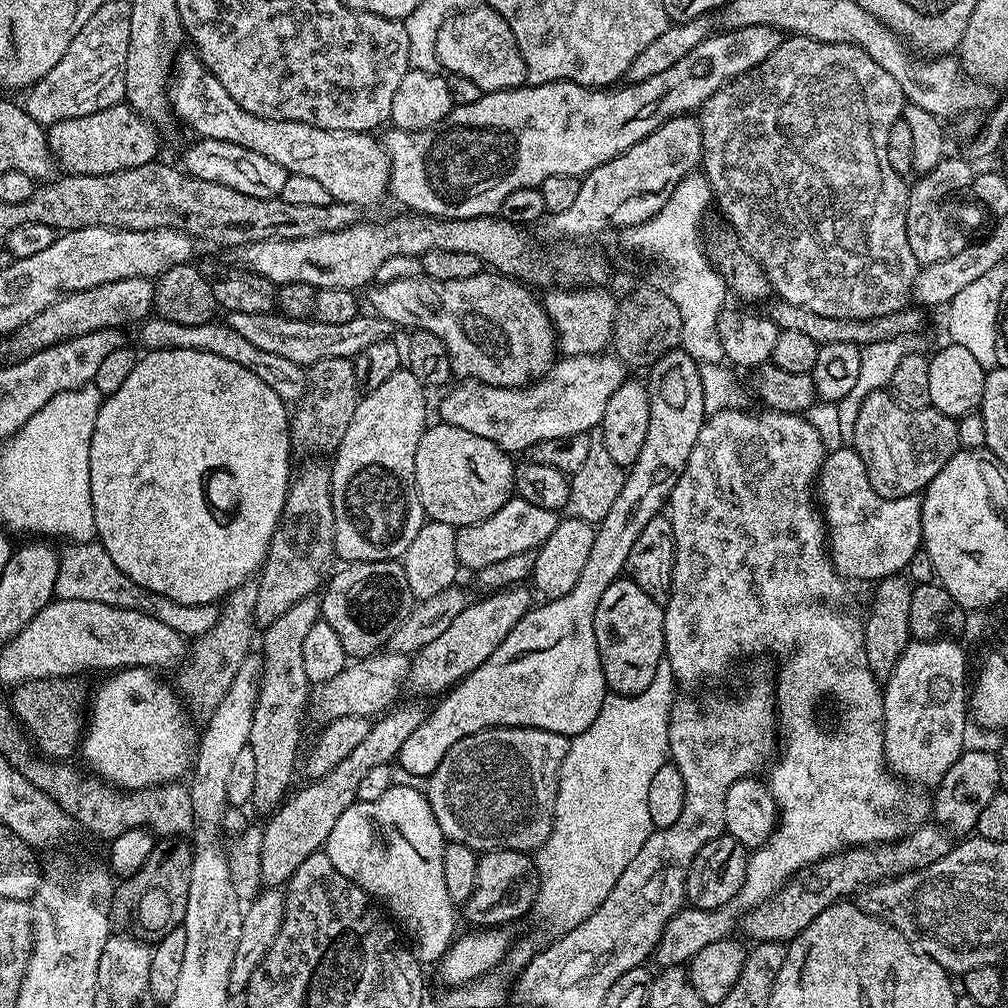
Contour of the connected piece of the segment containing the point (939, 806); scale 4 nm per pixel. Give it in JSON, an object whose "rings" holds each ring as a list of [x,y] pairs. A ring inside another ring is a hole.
{"rings":[[[976,748],[973,752],[971,750],[961,752],[954,766],[950,766],[950,770],[946,770],[939,784],[935,785],[935,823],[946,826],[949,833],[957,832],[957,837],[960,838],[975,833],[978,814],[982,814],[986,802],[990,802],[990,798],[994,798],[994,794],[1001,791],[1000,775],[1002,775],[1000,757],[995,751],[983,752],[982,749]]]}

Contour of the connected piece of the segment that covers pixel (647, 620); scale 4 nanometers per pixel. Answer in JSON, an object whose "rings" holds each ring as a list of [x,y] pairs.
{"rings":[[[621,578],[616,580],[610,586],[606,586],[606,594],[602,594],[602,599],[598,601],[598,610],[594,614],[594,638],[598,642],[598,654],[602,662],[602,674],[604,682],[609,689],[617,696],[637,696],[642,690],[646,690],[646,686],[650,686],[650,682],[654,682],[658,666],[665,659],[664,655],[664,609],[658,602],[654,602],[654,598],[650,598],[650,594],[646,594],[646,590],[642,590],[642,586],[638,586],[631,578]]]}

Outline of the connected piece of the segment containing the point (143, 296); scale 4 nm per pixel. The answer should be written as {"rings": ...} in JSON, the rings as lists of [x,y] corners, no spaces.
{"rings":[[[149,277],[122,278],[118,282],[106,282],[102,286],[94,286],[90,290],[71,292],[58,302],[46,306],[42,314],[38,314],[30,322],[11,333],[7,341],[13,357],[23,358],[33,352],[41,352],[44,348],[54,346],[63,340],[69,340],[82,334],[90,334],[103,328],[124,328],[133,324],[139,325],[149,319],[153,311],[155,283]]]}

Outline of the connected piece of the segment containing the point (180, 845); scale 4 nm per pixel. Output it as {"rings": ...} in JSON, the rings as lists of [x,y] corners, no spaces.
{"rings":[[[160,838],[155,841],[152,845],[152,853],[150,858],[146,858],[146,862],[142,862],[142,866],[135,872],[132,876],[121,879],[119,881],[118,887],[115,889],[114,895],[112,897],[112,916],[121,924],[123,931],[129,936],[135,936],[136,939],[145,942],[155,942],[161,940],[166,934],[170,934],[170,930],[181,927],[184,922],[184,915],[186,914],[186,902],[190,898],[190,870],[192,869],[192,853],[194,851],[193,845],[191,843],[187,844],[187,839],[184,838]]]}

